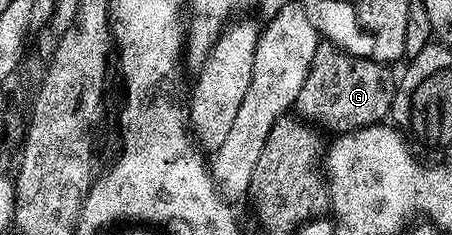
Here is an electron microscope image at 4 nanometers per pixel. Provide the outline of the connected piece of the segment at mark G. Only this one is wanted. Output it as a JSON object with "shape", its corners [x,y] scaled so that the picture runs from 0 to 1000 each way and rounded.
{"shape":[[[728,174],[706,179],[673,379],[664,379],[664,413],[650,434],[648,468],[657,502],[697,545],[739,557],[730,566],[763,566],[843,523],[865,485],[872,447],[876,336],[863,323],[863,302],[852,268],[772,234]]]}

